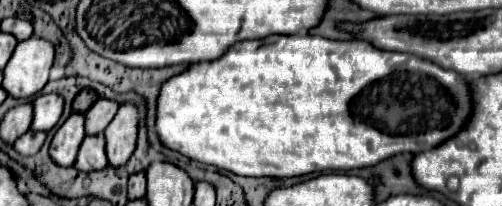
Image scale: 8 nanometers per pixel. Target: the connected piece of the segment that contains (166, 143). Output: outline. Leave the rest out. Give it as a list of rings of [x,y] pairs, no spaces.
[[[272,34],[260,40],[244,40],[236,42],[222,54],[222,58],[212,62],[198,62],[188,66],[184,72],[168,78],[164,86],[160,86],[160,94],[156,100],[156,132],[164,148],[178,152],[186,156],[188,160],[200,162],[204,166],[214,166],[228,170],[238,176],[274,176],[274,178],[286,178],[286,176],[302,176],[312,172],[324,172],[324,170],[352,170],[352,168],[364,168],[374,166],[384,158],[390,158],[400,152],[418,154],[424,150],[430,150],[432,146],[438,146],[452,134],[464,126],[468,116],[472,114],[472,100],[470,100],[470,88],[466,86],[466,78],[458,78],[452,70],[440,70],[440,66],[432,62],[424,62],[422,58],[416,58],[412,54],[392,54],[384,50],[376,50],[374,46],[368,46],[368,42],[356,42],[356,40],[328,40],[322,36],[310,36],[310,34]]]

